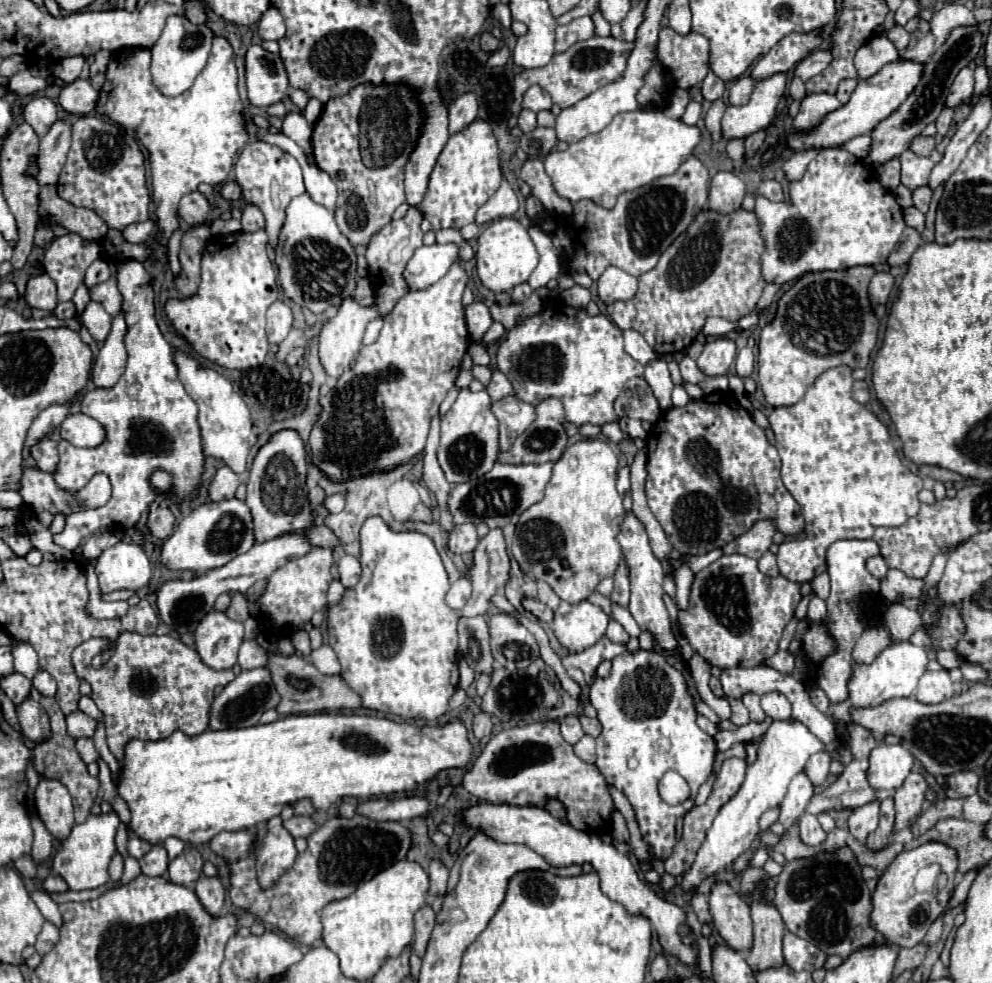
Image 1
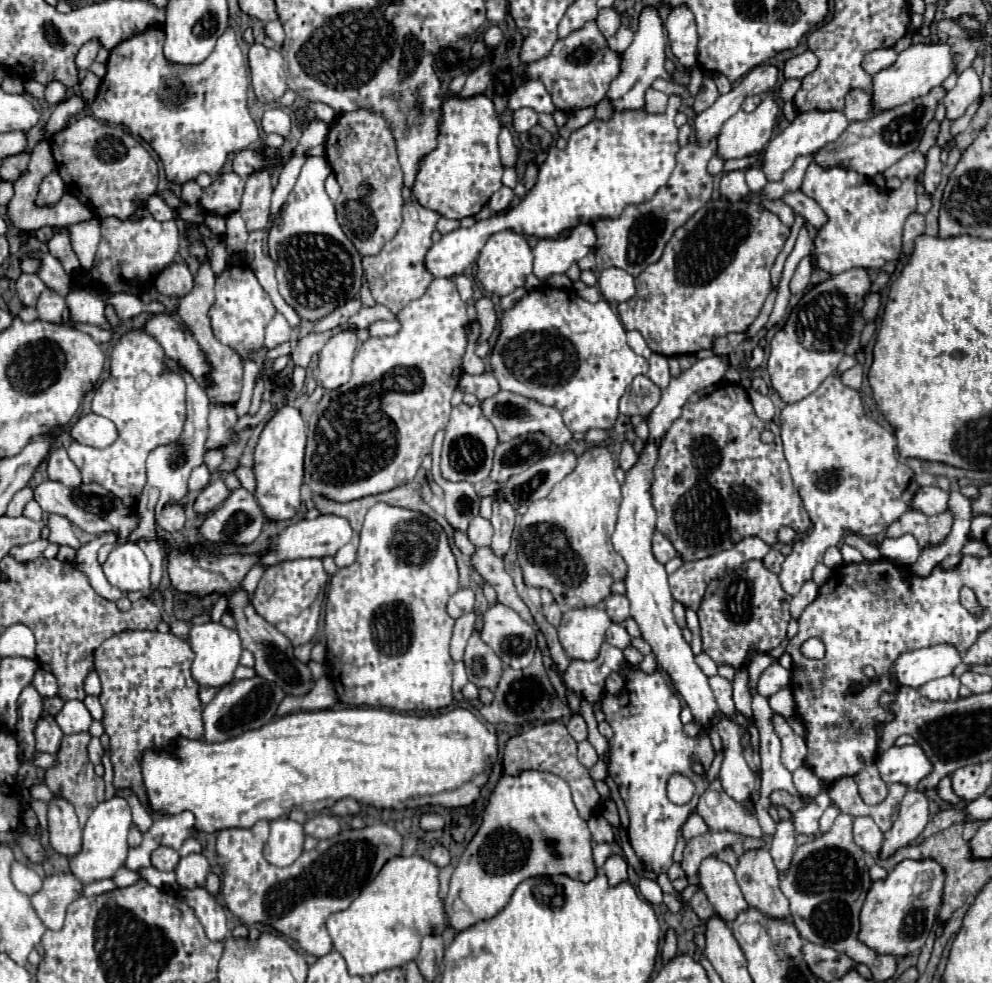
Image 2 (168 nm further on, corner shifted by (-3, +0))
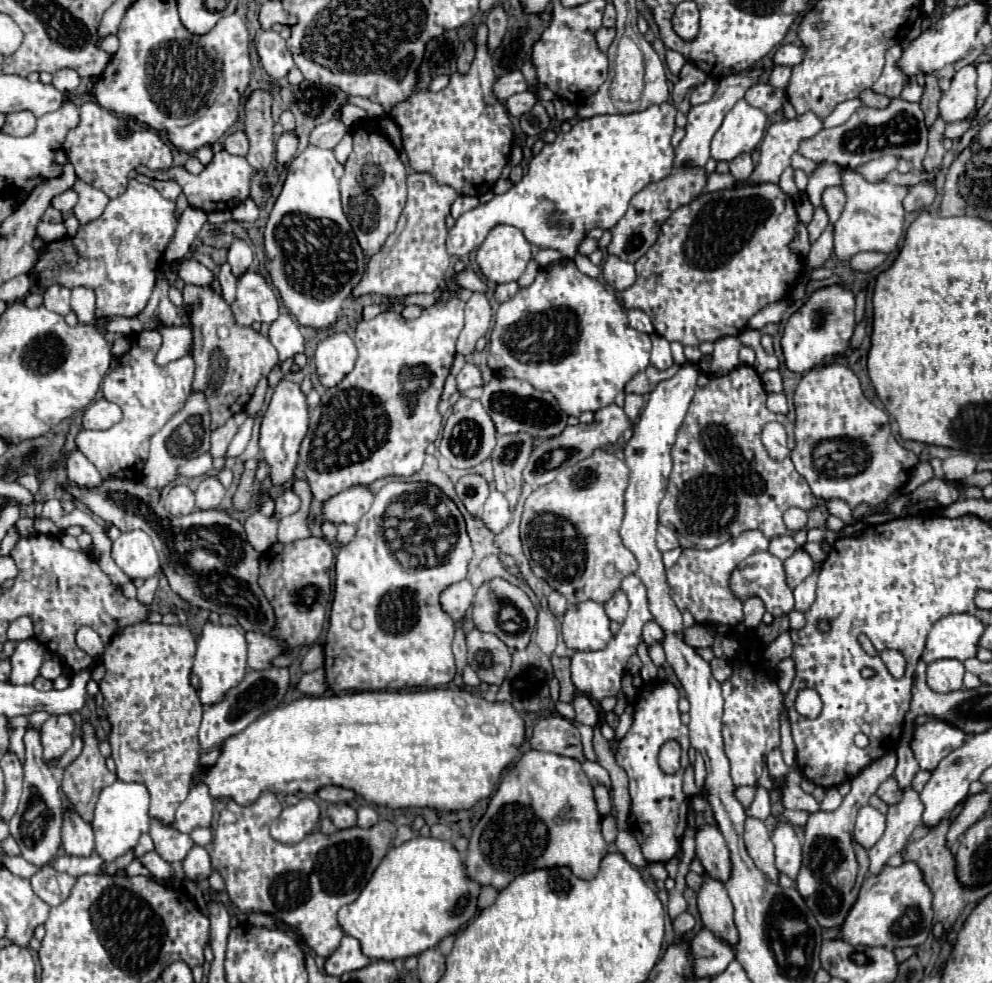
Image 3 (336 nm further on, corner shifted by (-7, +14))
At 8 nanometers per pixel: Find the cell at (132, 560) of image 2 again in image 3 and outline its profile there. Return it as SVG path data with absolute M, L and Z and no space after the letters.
M144 531L122 533L112 543L112 559L130 579L148 579L160 567L158 553Z

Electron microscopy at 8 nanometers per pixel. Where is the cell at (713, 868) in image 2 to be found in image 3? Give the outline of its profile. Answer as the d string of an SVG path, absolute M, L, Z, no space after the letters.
M700 825L696 833L696 855L702 861L706 875L726 883L732 877L730 849L716 825Z

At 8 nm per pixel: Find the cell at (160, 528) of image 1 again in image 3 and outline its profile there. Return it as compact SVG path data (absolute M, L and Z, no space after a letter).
M174 485L166 495L164 507L172 515L188 515L194 511L194 493L186 485Z

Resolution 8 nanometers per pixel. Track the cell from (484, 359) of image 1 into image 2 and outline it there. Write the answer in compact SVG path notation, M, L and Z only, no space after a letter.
M482 297L474 303L476 311L478 311L478 321L480 321L480 327L482 327L482 335L480 335L480 341L486 341L490 337L490 333L494 331L496 327L496 313L494 313L494 305L488 297Z

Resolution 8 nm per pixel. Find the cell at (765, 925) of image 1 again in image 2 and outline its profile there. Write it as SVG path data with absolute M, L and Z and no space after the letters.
M768 847L748 849L738 855L734 869L736 881L748 905L756 907L768 917L788 917L788 899L778 885L778 871L770 859Z

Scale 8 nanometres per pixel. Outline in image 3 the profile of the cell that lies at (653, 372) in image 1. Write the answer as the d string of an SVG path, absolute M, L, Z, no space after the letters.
M652 333L650 339L652 339L652 345L654 345L652 357L650 357L650 365L654 365L660 371L670 369L674 365L672 363L672 353L670 353L670 343L664 337L656 335L656 333Z

